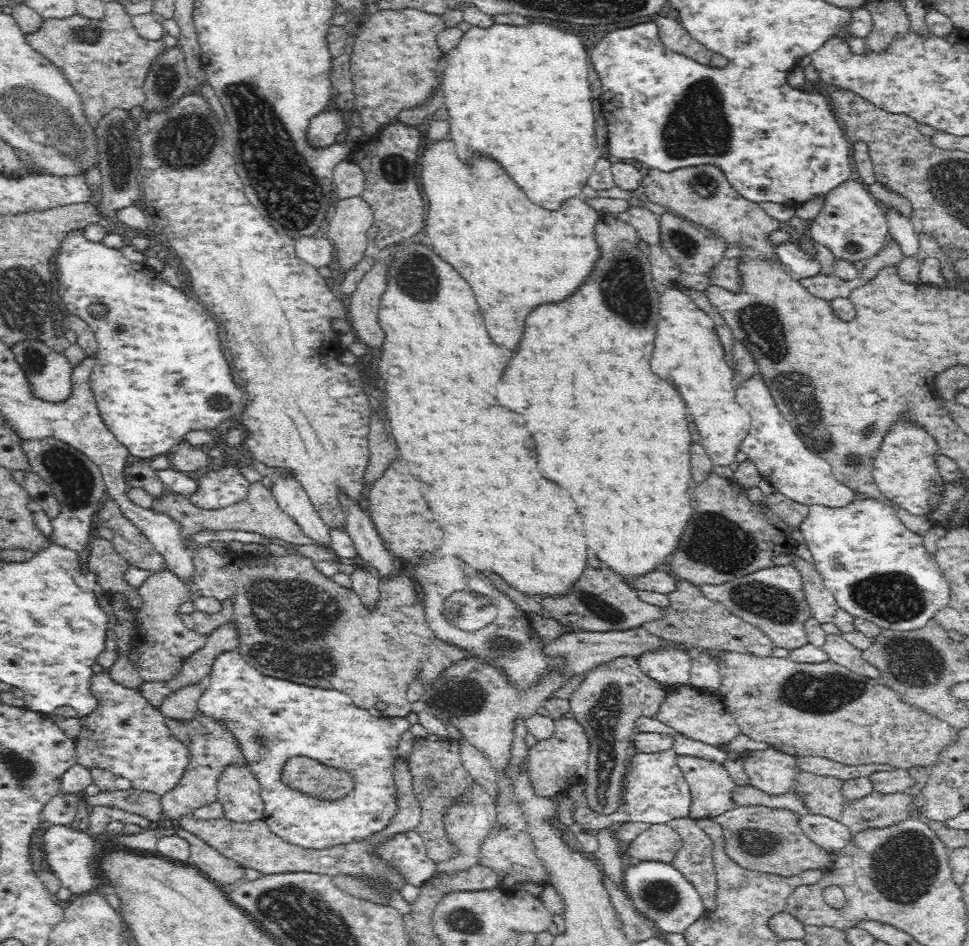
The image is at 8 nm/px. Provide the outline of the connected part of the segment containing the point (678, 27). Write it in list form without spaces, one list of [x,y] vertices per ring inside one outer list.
[[[654,16],[654,25],[658,29],[658,38],[662,44],[670,50],[679,53],[681,56],[696,58],[698,62],[706,62],[712,56],[712,50],[703,44],[698,44],[698,40],[683,27],[682,23],[668,17]]]

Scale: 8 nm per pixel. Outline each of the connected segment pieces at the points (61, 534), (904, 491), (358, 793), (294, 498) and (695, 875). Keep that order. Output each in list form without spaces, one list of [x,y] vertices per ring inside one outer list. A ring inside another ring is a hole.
[[[46,436],[46,438],[19,437],[19,440],[20,448],[22,448],[22,452],[30,462],[31,470],[38,473],[48,483],[51,492],[54,493],[54,497],[58,499],[58,514],[50,520],[53,528],[50,537],[60,546],[68,546],[78,552],[84,550],[88,540],[90,540],[94,513],[98,508],[98,504],[106,498],[106,485],[102,480],[101,470],[83,452],[53,436]]]
[[[902,410],[900,420],[896,420],[886,436],[882,436],[882,442],[878,444],[878,456],[874,459],[872,476],[880,492],[888,500],[896,503],[911,514],[928,516],[936,508],[941,500],[941,492],[944,482],[936,468],[936,458],[940,454],[936,439],[924,427],[918,425],[907,410]]]
[[[237,650],[220,654],[214,660],[214,663],[212,663],[210,672],[204,682],[207,690],[198,697],[198,700],[196,700],[194,704],[195,710],[196,712],[202,713],[202,716],[204,717],[210,717],[211,720],[216,720],[218,725],[222,725],[222,728],[226,729],[226,732],[230,733],[230,736],[235,738],[234,742],[238,745],[240,753],[243,754],[245,765],[250,767],[250,772],[254,775],[254,780],[258,781],[259,792],[263,798],[263,820],[265,821],[267,828],[270,829],[270,832],[293,845],[310,849],[322,849],[348,844],[349,842],[362,840],[362,838],[368,838],[368,836],[372,836],[374,832],[384,830],[384,828],[390,824],[390,820],[393,820],[392,818],[396,816],[396,810],[398,810],[398,804],[396,804],[396,802],[398,802],[398,799],[397,783],[394,780],[394,762],[399,756],[396,748],[398,748],[401,735],[407,732],[412,725],[407,721],[406,717],[372,716],[368,713],[368,710],[365,708],[358,708],[346,694],[342,694],[338,690],[312,688],[305,684],[295,684],[288,680],[264,676],[256,671],[254,667],[246,663]],[[296,756],[304,756],[315,762],[320,762],[323,766],[330,766],[331,768],[336,768],[337,770],[342,770],[343,772],[350,774],[350,777],[352,777],[352,790],[346,792],[346,794],[340,796],[340,798],[328,800],[328,798],[316,798],[316,796],[312,796],[312,794],[300,792],[300,790],[296,790],[296,788],[290,788],[288,784],[282,782],[281,774],[283,767],[286,766],[286,762],[288,762],[291,757]]]
[[[275,477],[273,484],[270,489],[282,511],[292,517],[302,533],[312,539],[315,545],[332,550],[331,533],[326,525],[322,524],[318,513],[311,508],[310,501],[298,481]]]
[[[690,816],[676,818],[667,822],[683,840],[680,850],[676,851],[671,865],[677,867],[699,892],[705,910],[717,909],[717,879],[713,865],[712,839]]]

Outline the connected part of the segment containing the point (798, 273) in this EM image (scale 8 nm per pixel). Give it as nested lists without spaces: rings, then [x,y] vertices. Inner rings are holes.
[[[777,244],[775,253],[790,274],[798,279],[811,278],[820,273],[820,263],[816,255],[802,250],[797,244]]]

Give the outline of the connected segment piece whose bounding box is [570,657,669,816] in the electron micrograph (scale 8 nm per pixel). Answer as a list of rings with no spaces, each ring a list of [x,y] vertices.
[[[619,657],[615,661],[603,663],[585,673],[579,689],[570,699],[571,711],[586,731],[589,738],[588,772],[583,780],[583,798],[586,799],[586,808],[600,815],[614,814],[620,805],[620,789],[622,779],[627,771],[627,764],[631,754],[633,742],[632,730],[636,728],[635,721],[641,716],[653,718],[657,714],[657,706],[666,698],[666,686],[655,683],[646,677],[639,669],[637,658]]]

